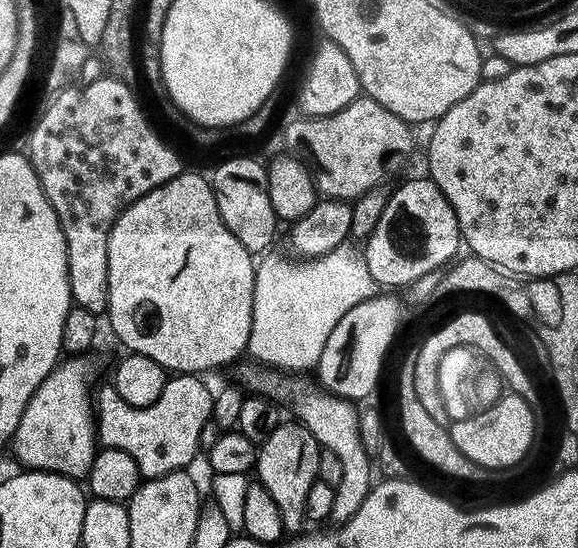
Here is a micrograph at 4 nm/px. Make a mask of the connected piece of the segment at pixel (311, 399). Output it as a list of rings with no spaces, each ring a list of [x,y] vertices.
[[[253,361],[245,362],[240,364],[242,367],[237,371],[238,377],[241,378],[239,380],[240,386],[246,392],[271,399],[278,405],[290,403],[293,406],[294,413],[297,414],[294,415],[296,422],[300,423],[302,427],[307,428],[315,437],[315,441],[320,443],[324,450],[333,451],[339,457],[340,464],[343,465],[343,477],[337,487],[334,488],[334,508],[330,511],[328,522],[333,525],[344,525],[356,513],[359,505],[363,505],[363,501],[367,501],[369,492],[375,483],[375,478],[373,479],[373,467],[375,471],[374,460],[369,458],[366,450],[363,449],[363,442],[360,441],[360,417],[358,408],[350,400],[343,399],[338,395],[331,394],[330,391],[326,391],[324,387],[318,385],[312,378],[309,378],[310,380],[303,379],[307,377],[298,377],[296,374],[286,373],[282,370],[266,369],[264,366],[258,365]]]

